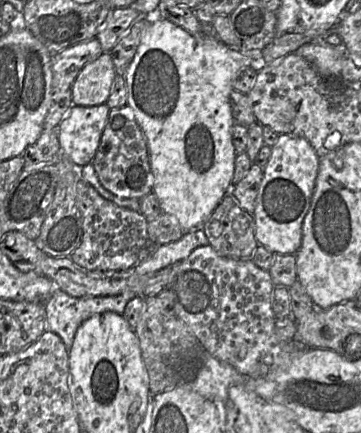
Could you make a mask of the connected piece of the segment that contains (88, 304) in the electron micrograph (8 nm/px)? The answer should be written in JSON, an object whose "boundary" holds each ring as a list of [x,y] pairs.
{"boundary":[[[55,288],[51,296],[45,301],[47,330],[57,334],[62,339],[65,348],[69,353],[73,344],[75,333],[82,322],[95,314],[104,312],[123,314],[126,304],[135,296],[135,292],[125,290],[116,295],[73,297],[61,289]]]}

